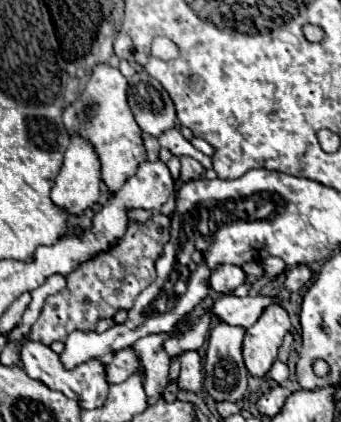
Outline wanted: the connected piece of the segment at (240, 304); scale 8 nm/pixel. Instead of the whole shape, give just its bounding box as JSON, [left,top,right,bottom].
[213,293,279,329]

